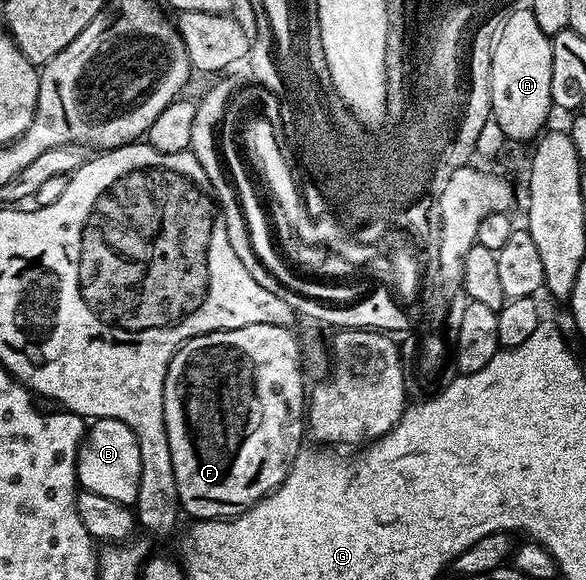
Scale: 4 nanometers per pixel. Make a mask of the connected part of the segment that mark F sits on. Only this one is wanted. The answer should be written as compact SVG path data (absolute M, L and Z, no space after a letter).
M254 323L246 327L238 327L237 329L219 329L218 331L210 331L203 333L197 337L190 338L186 344L181 345L180 350L172 357L172 362L168 364L168 374L164 380L164 422L166 423L166 435L170 439L170 459L174 463L174 479L178 483L178 495L180 496L180 507L185 514L189 513L189 518L199 519L201 521L214 521L217 519L231 519L237 517L239 513L245 513L249 507L259 503L262 498L280 486L286 479L286 475L292 470L292 464L296 462L296 456L302 452L302 446L305 444L306 438L306 385L304 389L305 370L302 368L302 345L296 342L296 337L292 334L293 330L286 325L271 325L270 323Z

